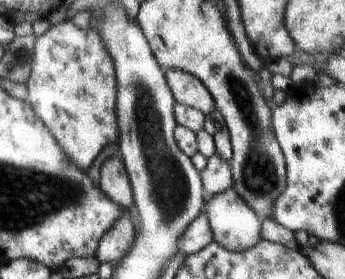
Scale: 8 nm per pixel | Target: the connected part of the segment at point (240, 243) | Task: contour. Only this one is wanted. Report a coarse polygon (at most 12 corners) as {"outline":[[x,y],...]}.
{"outline":[[233,187],[207,198],[213,242],[251,249],[262,218]]}

